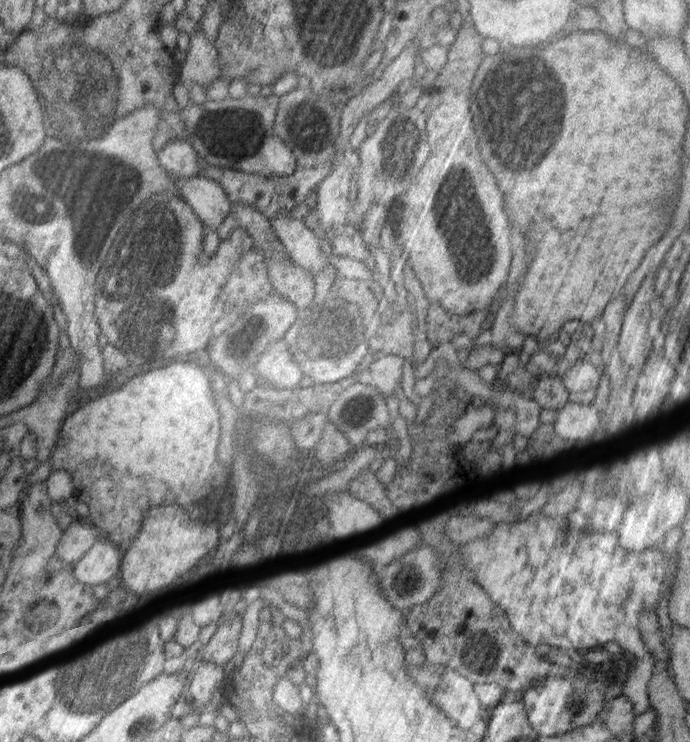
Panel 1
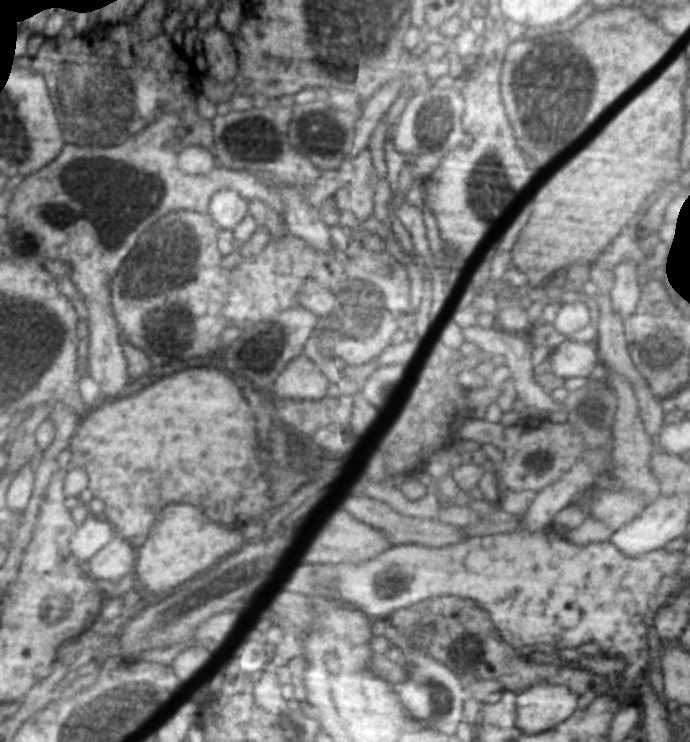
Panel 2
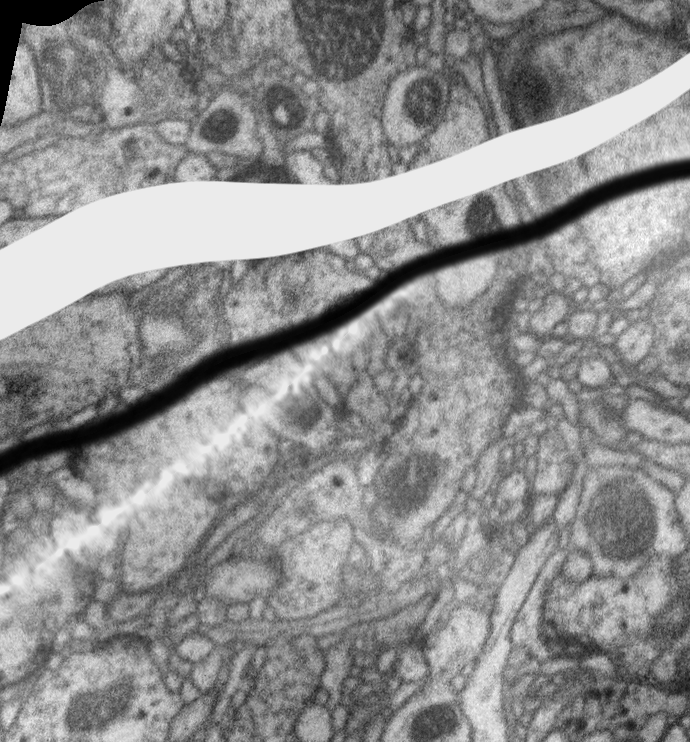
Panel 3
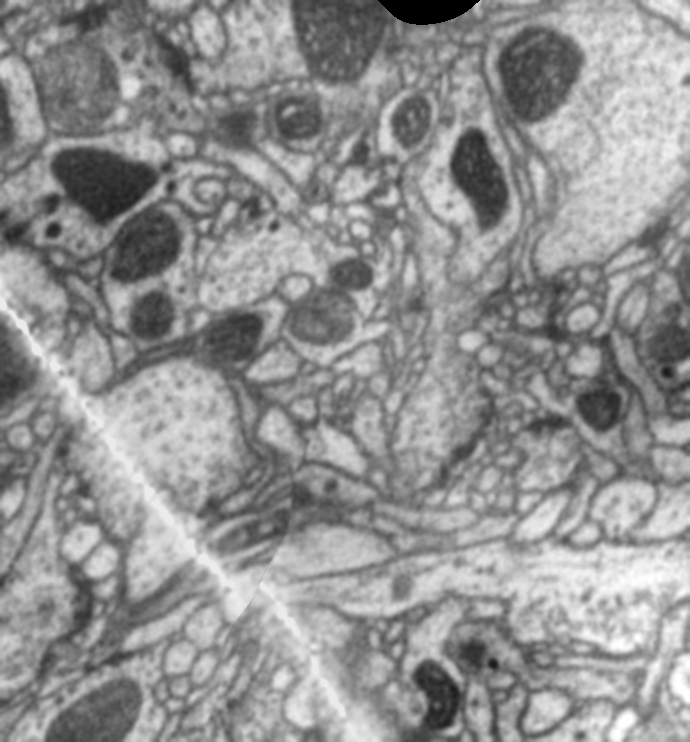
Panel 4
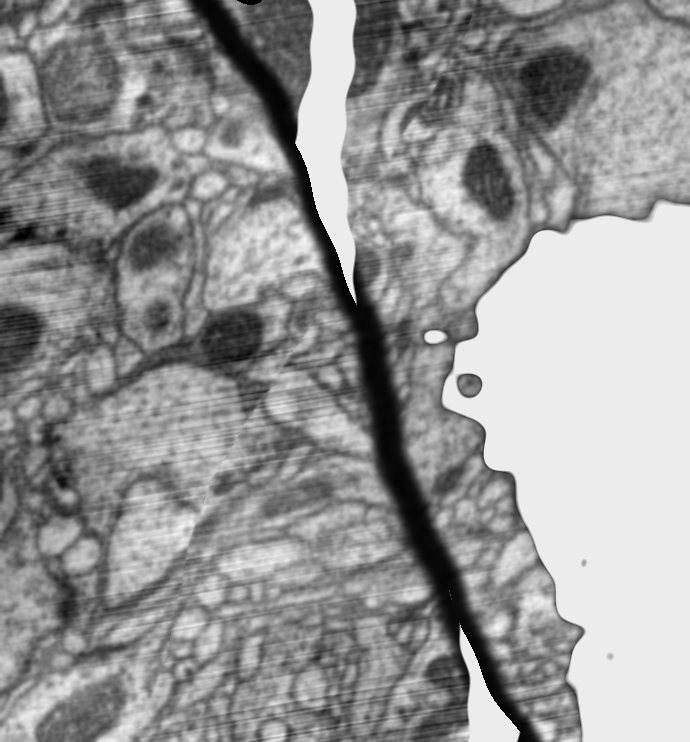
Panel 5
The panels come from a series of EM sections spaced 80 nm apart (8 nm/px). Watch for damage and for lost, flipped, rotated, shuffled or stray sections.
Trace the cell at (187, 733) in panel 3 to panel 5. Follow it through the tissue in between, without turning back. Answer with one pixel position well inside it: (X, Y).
(208, 682)

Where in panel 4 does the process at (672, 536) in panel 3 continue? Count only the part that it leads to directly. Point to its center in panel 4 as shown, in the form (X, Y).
(619, 506)

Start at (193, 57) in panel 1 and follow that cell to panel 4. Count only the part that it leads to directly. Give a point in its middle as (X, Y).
(206, 25)

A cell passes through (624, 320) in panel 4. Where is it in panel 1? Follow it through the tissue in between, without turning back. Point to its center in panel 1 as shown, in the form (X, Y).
(635, 330)

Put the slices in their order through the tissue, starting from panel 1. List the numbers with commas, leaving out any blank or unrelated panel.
1, 2, 4, 5, 3

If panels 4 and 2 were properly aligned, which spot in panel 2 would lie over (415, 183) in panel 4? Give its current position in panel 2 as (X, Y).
(442, 176)

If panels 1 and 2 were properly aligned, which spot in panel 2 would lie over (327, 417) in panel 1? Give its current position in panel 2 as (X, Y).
(359, 400)

